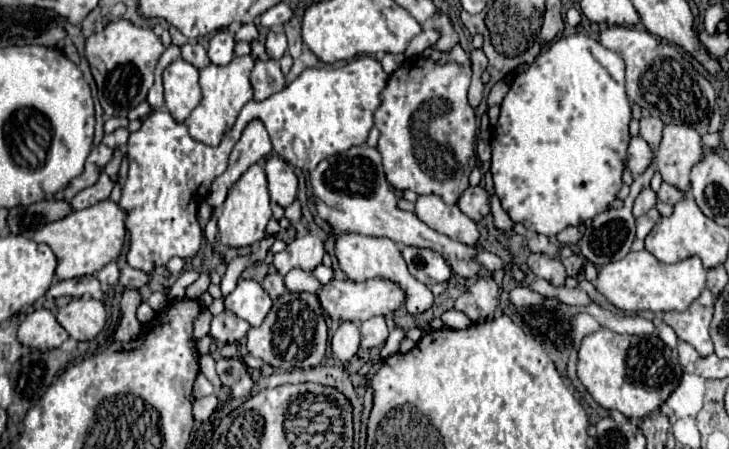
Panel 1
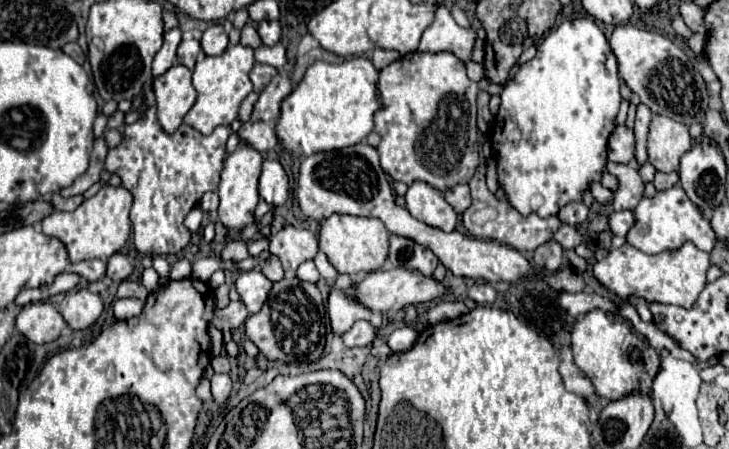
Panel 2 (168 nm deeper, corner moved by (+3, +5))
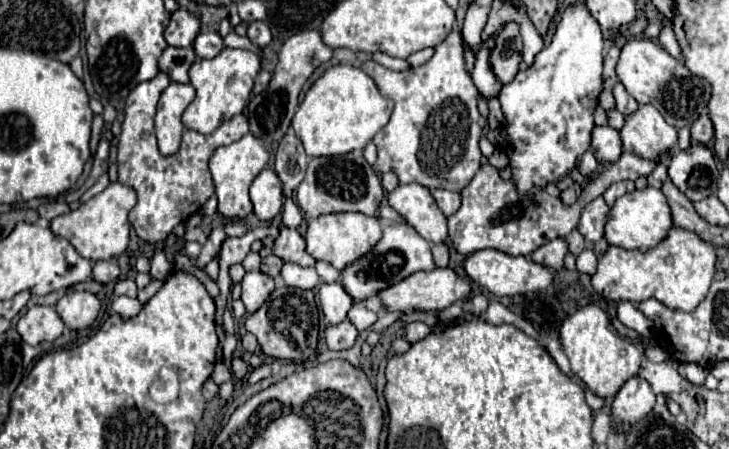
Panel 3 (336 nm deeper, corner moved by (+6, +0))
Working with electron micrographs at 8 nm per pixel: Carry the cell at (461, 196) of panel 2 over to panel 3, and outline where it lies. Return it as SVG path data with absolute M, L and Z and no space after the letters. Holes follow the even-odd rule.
M436 188L436 190L432 190L432 196L434 196L438 208L444 212L444 216L452 216L460 208L460 194L458 192Z

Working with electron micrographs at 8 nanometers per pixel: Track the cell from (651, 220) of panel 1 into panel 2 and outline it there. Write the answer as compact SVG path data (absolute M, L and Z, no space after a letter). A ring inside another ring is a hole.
M613 211L609 213L609 225L615 235L625 237L627 231L635 225L635 213L633 211Z

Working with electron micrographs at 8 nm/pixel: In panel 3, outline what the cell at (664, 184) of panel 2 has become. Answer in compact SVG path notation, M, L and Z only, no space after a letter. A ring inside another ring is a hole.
M658 164L658 166L648 174L648 186L652 186L652 188L660 188L664 180L668 180L666 164Z

